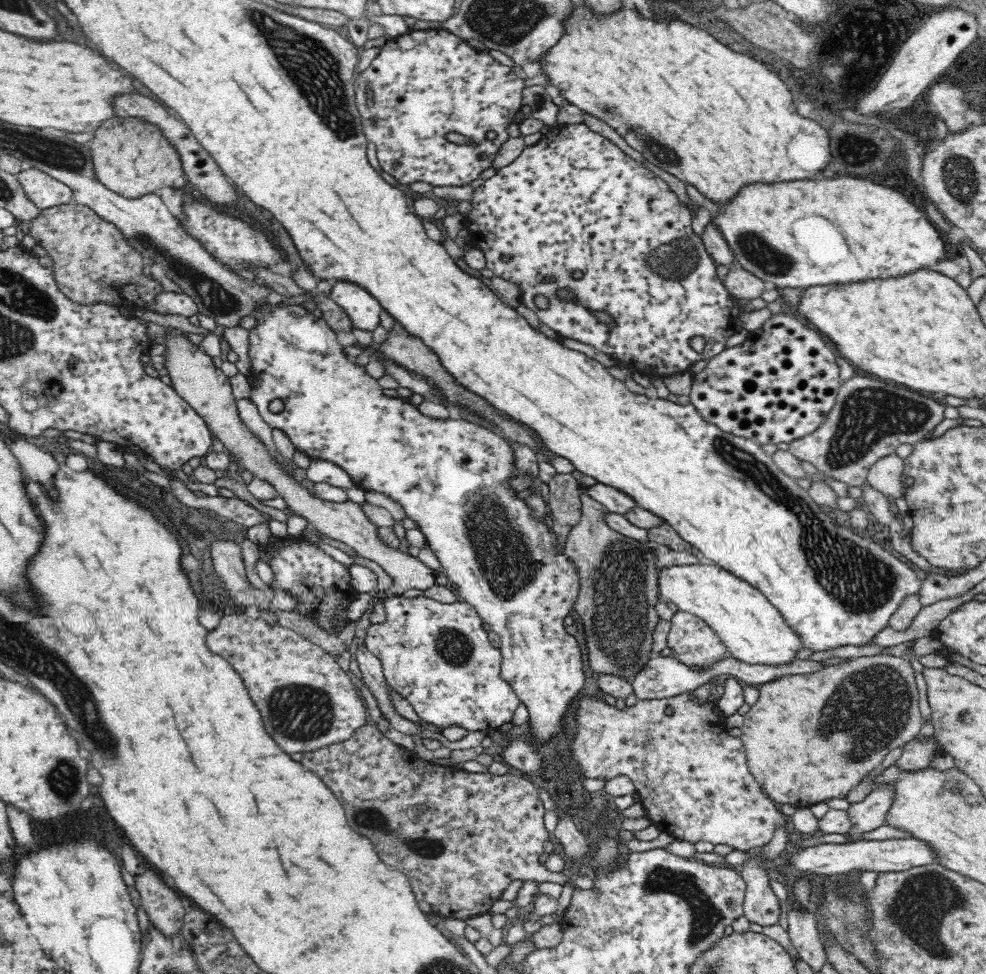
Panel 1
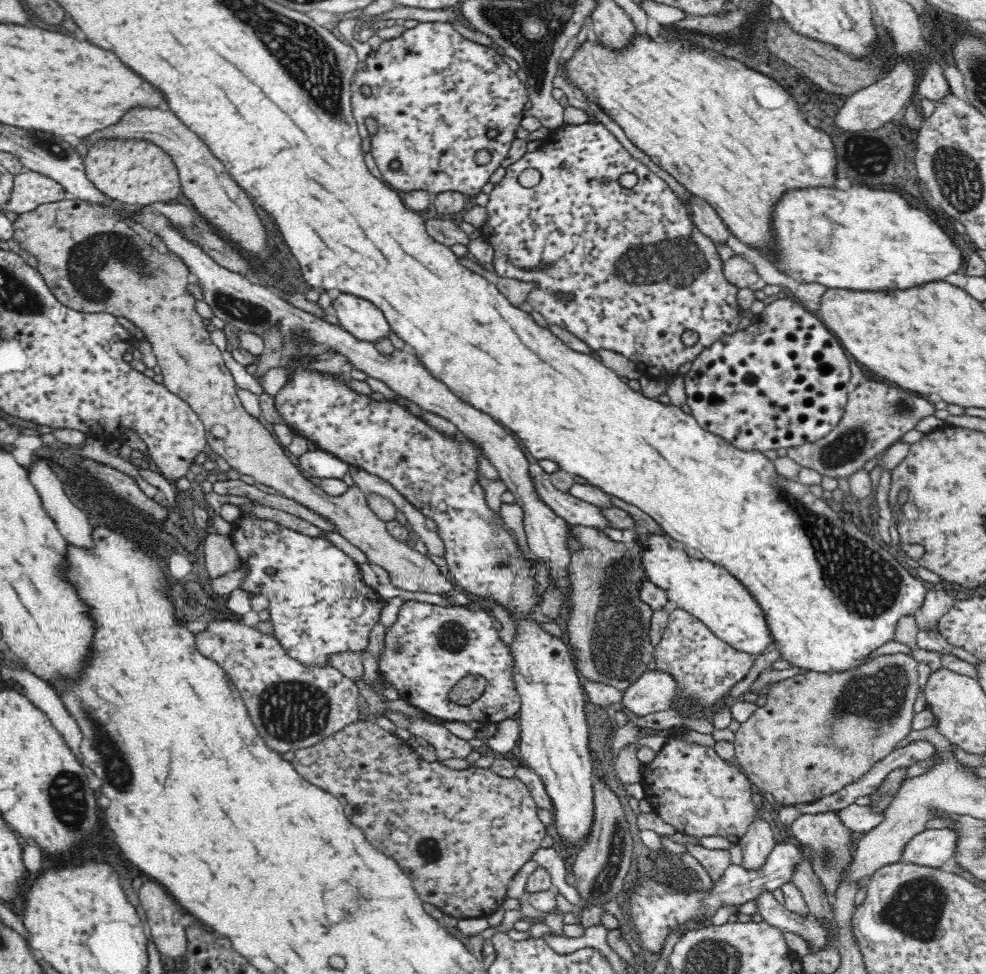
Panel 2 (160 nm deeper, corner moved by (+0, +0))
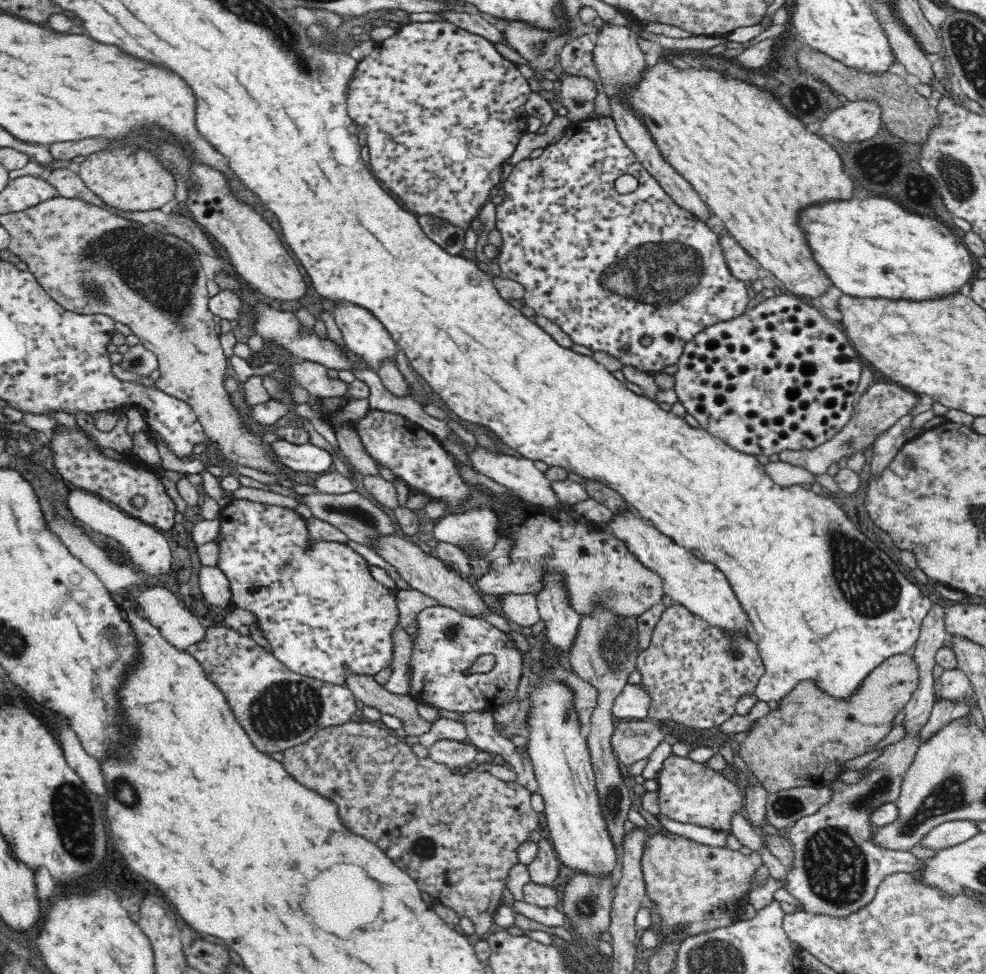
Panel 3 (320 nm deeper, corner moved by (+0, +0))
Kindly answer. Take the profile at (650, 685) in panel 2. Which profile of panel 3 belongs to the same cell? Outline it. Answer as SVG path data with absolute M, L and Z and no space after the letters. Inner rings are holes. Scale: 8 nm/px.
M627 684L624 690L616 697L612 707L612 714L624 720L642 720L648 716L650 697L640 685Z

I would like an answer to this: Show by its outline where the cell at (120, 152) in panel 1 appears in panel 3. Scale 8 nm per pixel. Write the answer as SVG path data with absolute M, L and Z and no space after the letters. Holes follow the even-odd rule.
M100 150L96 154L89 154L79 164L78 175L86 188L117 212L133 213L159 209L174 198L176 190L174 175L160 166L148 152L142 152L142 156L138 154L134 158L126 154L118 156L118 152L114 150Z

